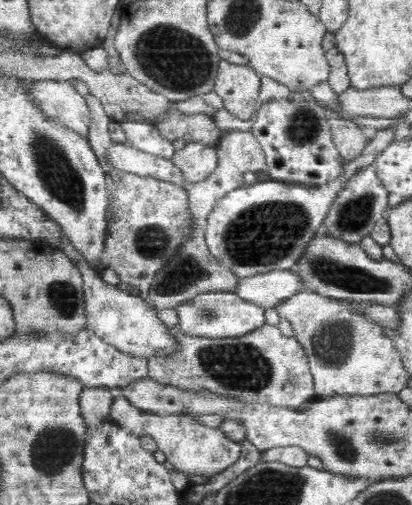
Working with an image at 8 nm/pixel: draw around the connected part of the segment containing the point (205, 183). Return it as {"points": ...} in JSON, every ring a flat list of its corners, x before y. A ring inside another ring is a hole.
{"points":[[250,131,225,133,215,148,219,154,219,158,217,167,213,170,213,173,209,173,203,181,191,183,185,187,185,190,188,191,191,215,202,223,209,215,211,209,215,207,218,199,221,199,223,195,227,195,227,193,234,189,239,189,239,187,246,185,243,180,244,173,247,173,247,171,266,171,268,167,263,148,261,148,261,144,257,142,257,139,255,139,255,136]]}

